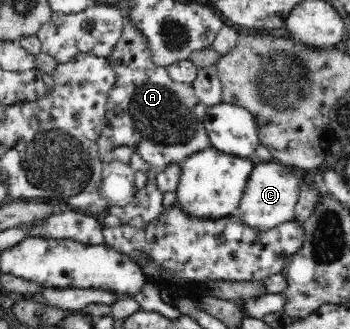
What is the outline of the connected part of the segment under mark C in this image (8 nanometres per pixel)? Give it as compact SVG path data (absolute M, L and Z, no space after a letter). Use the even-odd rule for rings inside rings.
M275 161L262 162L254 165L248 178L239 209L238 216L246 226L256 230L270 230L281 224L295 220L296 204L300 199L301 179L298 179L291 168Z

